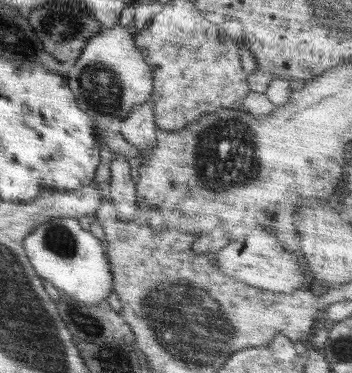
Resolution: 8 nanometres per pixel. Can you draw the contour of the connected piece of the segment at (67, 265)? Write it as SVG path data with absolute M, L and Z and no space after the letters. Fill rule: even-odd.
M62 216L42 223L24 238L23 247L36 274L45 281L53 283L56 289L73 297L77 302L97 305L101 301L106 301L109 293L115 288L111 263L107 262L101 242L89 230L83 230L77 218Z

